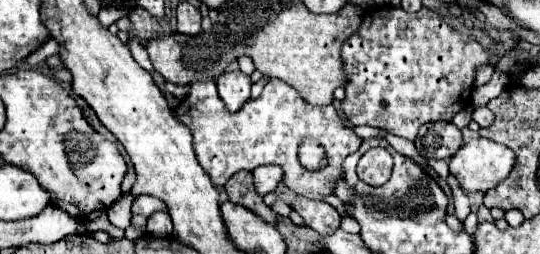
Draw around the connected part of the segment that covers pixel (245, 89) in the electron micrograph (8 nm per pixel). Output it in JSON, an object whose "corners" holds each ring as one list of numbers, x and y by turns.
{"corners":[[225,72,219,80,217,80,217,88,219,88,219,96,225,102,225,108,229,112,237,112,241,108,241,104,245,104,249,100,249,92,251,92,251,80,249,76,245,76,243,72]]}

